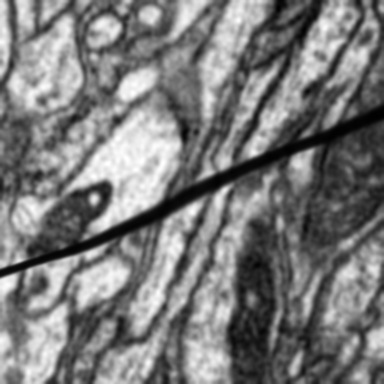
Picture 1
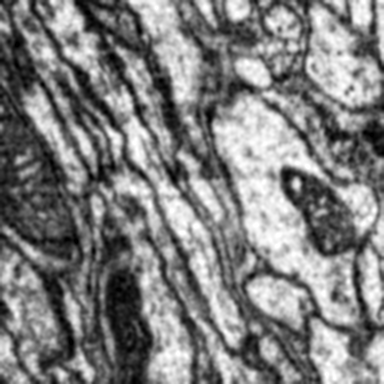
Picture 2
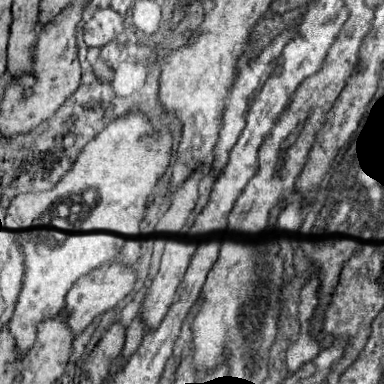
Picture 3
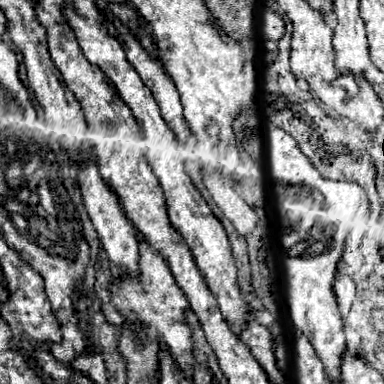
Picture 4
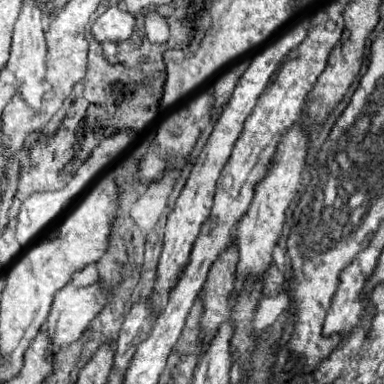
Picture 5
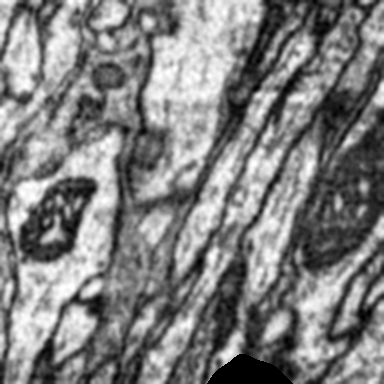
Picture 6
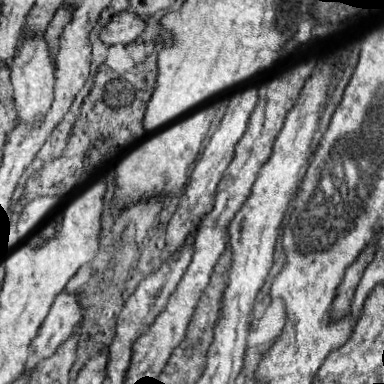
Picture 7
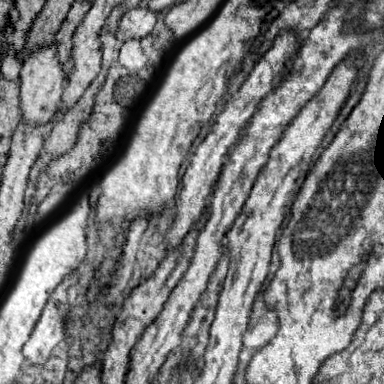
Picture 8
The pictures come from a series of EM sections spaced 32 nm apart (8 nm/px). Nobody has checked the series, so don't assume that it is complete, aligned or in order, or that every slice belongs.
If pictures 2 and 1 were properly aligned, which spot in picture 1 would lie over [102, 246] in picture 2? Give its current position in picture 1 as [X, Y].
[274, 233]

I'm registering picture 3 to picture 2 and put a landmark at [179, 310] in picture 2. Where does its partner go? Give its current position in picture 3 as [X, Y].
[204, 290]

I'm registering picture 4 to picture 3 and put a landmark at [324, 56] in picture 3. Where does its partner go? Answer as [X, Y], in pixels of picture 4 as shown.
[80, 48]

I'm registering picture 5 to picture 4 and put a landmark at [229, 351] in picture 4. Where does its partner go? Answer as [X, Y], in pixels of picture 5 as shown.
[156, 347]

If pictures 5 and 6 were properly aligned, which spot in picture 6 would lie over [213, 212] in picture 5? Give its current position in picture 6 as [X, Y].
[223, 224]

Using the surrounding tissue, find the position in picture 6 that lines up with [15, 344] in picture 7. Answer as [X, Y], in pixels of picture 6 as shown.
[24, 358]

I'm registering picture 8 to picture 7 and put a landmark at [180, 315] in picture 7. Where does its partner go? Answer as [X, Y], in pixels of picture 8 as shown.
[176, 319]

